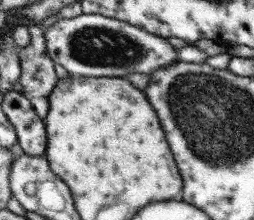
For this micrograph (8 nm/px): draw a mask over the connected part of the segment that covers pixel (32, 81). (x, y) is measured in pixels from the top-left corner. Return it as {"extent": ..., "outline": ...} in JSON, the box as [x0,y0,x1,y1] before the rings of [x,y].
{"extent":[19,23,59,121],"outline":[[[34,23],[27,26],[31,41],[28,46],[19,47],[19,64],[21,66],[21,76],[19,79],[22,85],[21,94],[30,101],[34,112],[44,121],[49,110],[49,97],[58,84],[59,78],[55,74],[54,61],[47,54],[47,44],[44,38],[43,28]]]}

